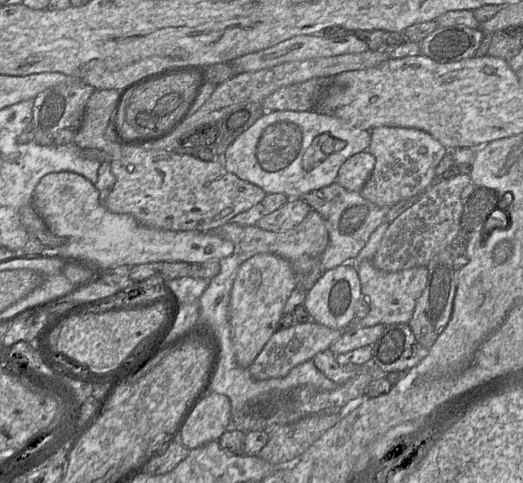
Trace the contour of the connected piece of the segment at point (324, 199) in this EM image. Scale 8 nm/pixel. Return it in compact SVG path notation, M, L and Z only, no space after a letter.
M337 182L294 199L307 202L325 221L329 242L321 258L324 272L343 263L353 263L370 235L385 222L386 214L390 209L390 207L381 207L372 203L365 199L360 192L349 191Z

